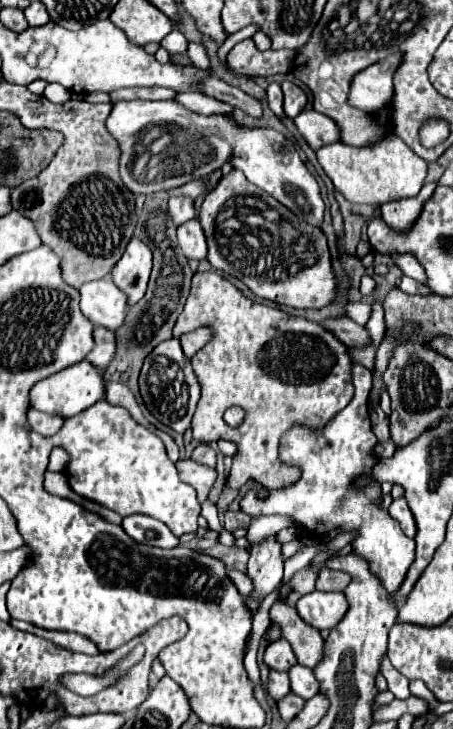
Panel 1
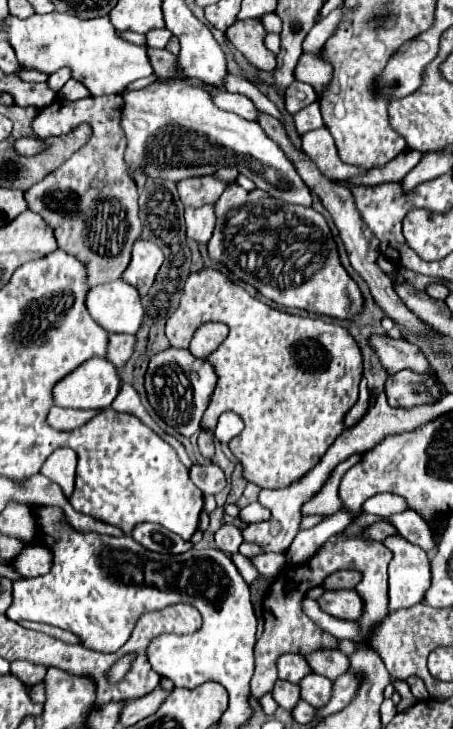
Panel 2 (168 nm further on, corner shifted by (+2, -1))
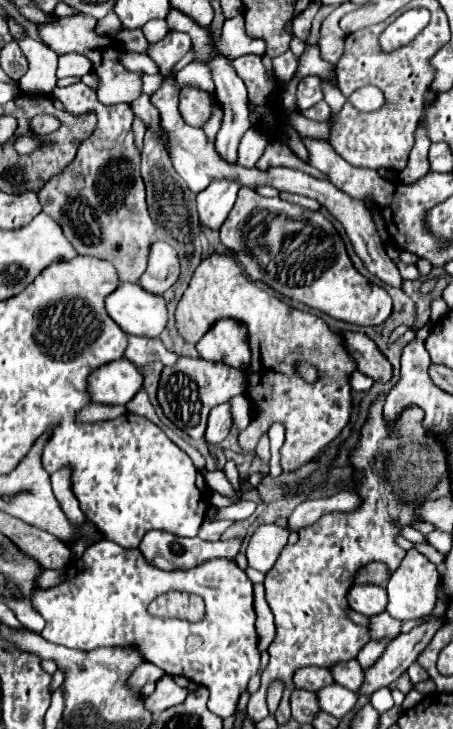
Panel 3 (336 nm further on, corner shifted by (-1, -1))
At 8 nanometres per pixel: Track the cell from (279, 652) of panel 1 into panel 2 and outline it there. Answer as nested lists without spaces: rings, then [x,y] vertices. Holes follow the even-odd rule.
[[[283,654],[277,664],[279,664],[277,666],[279,668],[279,678],[289,680],[293,684],[299,684],[307,674],[313,672],[311,666],[307,664],[307,660],[299,654],[287,654],[287,656]]]

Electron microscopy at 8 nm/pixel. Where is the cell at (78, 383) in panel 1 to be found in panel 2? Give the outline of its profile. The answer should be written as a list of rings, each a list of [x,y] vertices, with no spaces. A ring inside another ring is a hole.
[[[91,358],[53,388],[53,398],[57,406],[65,408],[109,408],[119,388],[121,378],[117,368],[105,358]]]

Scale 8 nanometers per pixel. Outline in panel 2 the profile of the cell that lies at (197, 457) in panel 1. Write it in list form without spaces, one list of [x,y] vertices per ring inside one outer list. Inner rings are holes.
[[[201,430],[199,434],[199,450],[205,458],[211,458],[213,452],[215,452],[215,446],[213,446],[213,434],[209,430]]]

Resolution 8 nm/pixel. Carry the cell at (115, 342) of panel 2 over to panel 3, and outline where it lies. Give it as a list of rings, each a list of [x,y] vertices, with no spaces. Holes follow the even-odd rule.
[[[128,336],[128,346],[124,352],[124,358],[128,358],[134,366],[140,368],[154,360],[166,360],[166,348],[160,338]]]

